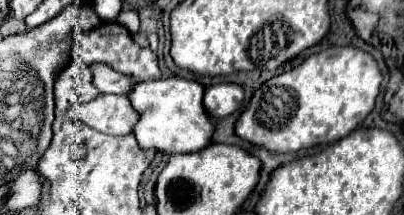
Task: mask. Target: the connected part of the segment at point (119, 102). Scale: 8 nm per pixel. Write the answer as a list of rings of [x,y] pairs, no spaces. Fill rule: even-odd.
[[[101,94],[91,102],[73,106],[69,118],[103,134],[131,134],[133,126],[139,122],[139,112],[125,96]]]

